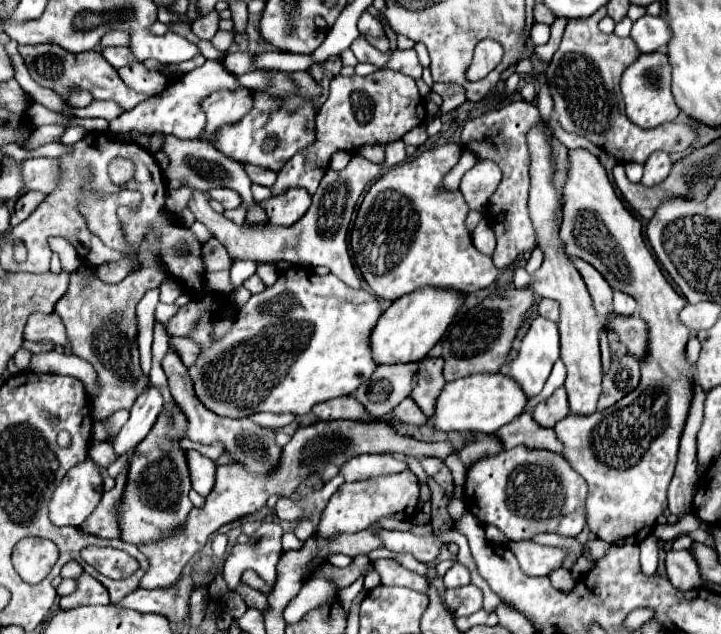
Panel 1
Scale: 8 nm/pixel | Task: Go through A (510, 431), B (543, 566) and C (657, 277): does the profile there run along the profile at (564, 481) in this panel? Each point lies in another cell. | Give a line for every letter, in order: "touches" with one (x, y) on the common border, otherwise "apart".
A: touches (534, 448)
B: touches (519, 541)
C: touches (584, 481)

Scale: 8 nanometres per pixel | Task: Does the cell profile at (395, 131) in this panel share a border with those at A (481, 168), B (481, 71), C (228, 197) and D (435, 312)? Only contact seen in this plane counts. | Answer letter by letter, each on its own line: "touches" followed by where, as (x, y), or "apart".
A: apart
B: apart
C: apart
D: apart

